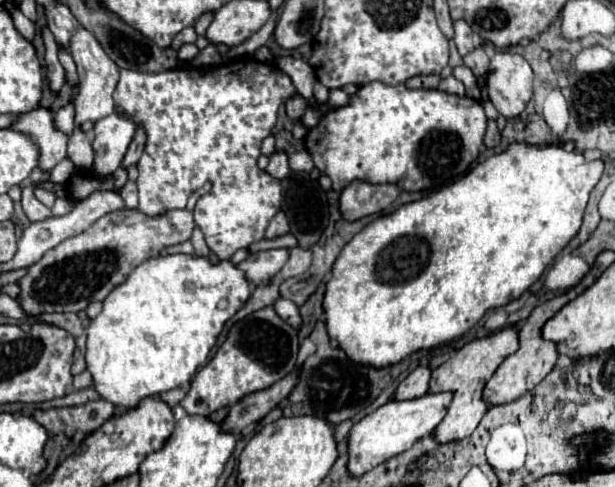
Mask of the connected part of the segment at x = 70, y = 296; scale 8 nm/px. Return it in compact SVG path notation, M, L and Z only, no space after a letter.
M119 209L103 215L73 239L65 239L41 257L41 263L29 267L21 279L19 305L27 315L55 313L55 311L81 311L91 301L103 301L127 275L145 259L157 257L163 247L183 243L191 237L195 227L193 213L187 209L167 211L149 217L137 209Z

